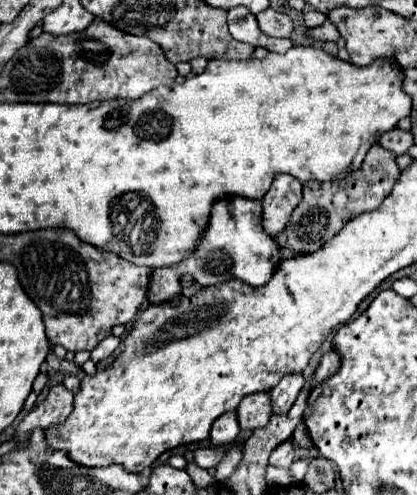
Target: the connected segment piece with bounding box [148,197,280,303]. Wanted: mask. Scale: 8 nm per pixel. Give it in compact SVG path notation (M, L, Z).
M228 197L226 201L218 201L210 215L210 229L206 229L206 237L198 247L194 257L180 261L172 267L154 269L150 277L148 299L152 303L168 301L180 295L180 277L192 275L200 285L220 285L228 279L240 279L250 287L266 285L274 271L280 265L280 247L272 237L266 237L262 229L262 205L260 201L250 201L244 197Z

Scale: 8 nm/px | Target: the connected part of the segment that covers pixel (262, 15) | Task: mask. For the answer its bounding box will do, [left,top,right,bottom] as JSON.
[256,7,292,37]

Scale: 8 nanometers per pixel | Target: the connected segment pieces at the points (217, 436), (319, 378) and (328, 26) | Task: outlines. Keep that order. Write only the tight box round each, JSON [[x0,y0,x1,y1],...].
[[210,411,240,445],[312,349,342,387],[306,21,338,41]]

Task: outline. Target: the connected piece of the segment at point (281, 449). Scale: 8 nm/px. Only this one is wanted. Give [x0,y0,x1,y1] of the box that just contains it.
[270,441,294,469]

